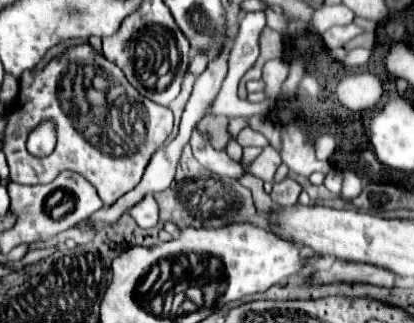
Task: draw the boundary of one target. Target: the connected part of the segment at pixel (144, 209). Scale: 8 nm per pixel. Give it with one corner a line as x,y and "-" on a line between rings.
152,195
142,197
134,207
130,207
128,213
132,215
132,219
134,219
142,229
154,227
154,225
158,223
158,205
156,205
156,201
154,201

